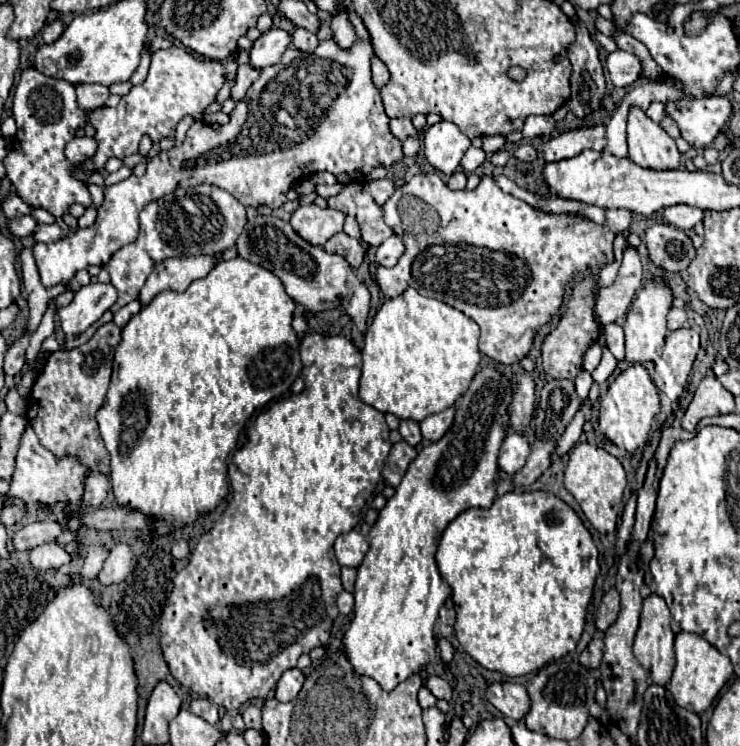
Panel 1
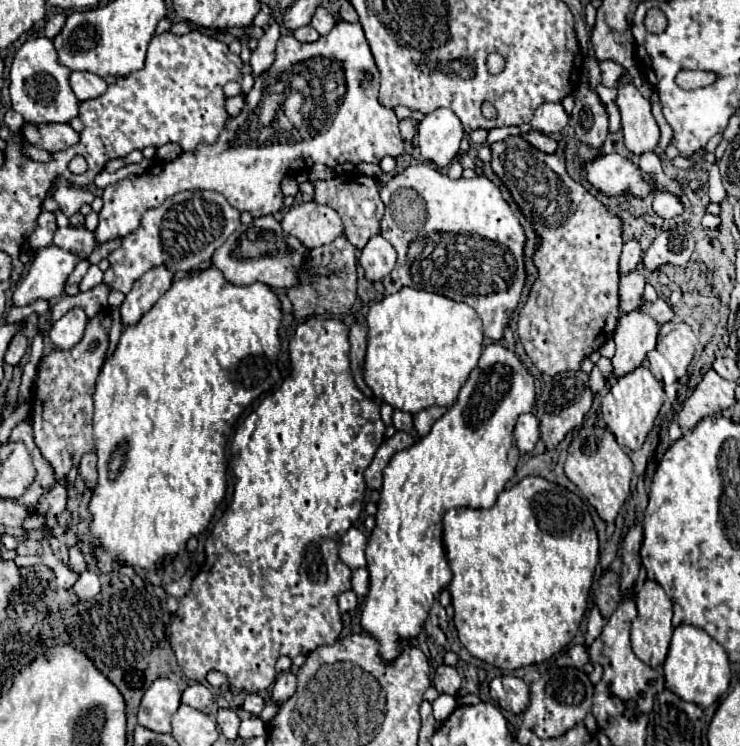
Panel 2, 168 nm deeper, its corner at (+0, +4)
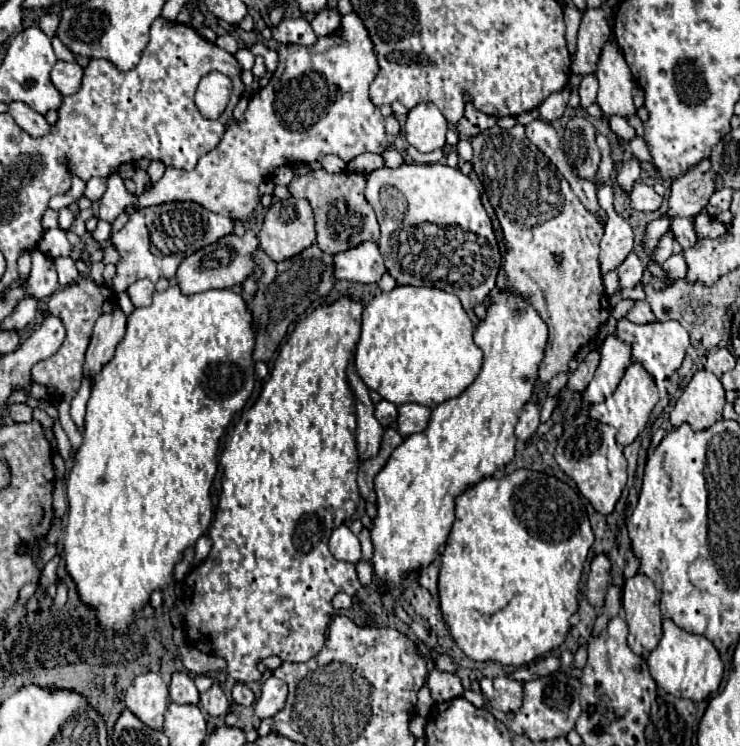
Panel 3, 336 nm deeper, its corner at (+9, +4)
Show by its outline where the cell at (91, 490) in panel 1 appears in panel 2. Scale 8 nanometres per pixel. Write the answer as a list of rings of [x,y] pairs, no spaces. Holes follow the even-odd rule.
[[[90,451],[90,453],[84,453],[80,461],[80,475],[84,477],[86,485],[88,487],[94,487],[94,479],[96,479],[96,471],[94,471],[94,459],[96,459],[96,451]]]

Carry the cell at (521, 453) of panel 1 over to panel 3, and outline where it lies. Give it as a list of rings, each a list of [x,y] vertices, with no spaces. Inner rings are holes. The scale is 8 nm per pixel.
[[[527,403],[519,413],[515,435],[519,441],[529,441],[529,437],[537,431],[537,427],[539,427],[539,409],[535,403]]]

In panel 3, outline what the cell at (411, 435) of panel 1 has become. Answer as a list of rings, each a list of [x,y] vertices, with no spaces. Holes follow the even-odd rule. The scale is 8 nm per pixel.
[[[381,401],[375,405],[375,417],[383,427],[395,427],[397,425],[397,407],[389,401]]]

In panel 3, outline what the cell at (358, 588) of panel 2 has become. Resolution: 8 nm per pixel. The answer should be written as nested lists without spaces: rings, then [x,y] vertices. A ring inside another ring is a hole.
[[[359,561],[357,563],[357,577],[361,585],[369,585],[373,581],[373,567],[369,561]]]

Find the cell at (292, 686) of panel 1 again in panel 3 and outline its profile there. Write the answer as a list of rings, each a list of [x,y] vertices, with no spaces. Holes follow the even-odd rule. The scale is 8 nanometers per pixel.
[[[271,675],[265,683],[263,683],[263,691],[261,691],[261,697],[255,705],[255,715],[259,719],[267,719],[267,717],[273,717],[275,713],[281,711],[281,707],[285,705],[285,699],[287,699],[287,687],[285,687],[285,681],[277,679],[275,675]]]

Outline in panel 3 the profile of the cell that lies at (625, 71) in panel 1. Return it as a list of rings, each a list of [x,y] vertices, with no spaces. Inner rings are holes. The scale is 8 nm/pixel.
[[[595,73],[585,75],[585,77],[583,77],[583,81],[581,81],[581,87],[579,87],[581,107],[589,107],[589,105],[593,105],[593,103],[595,103],[595,99],[597,99],[597,89],[599,89],[599,83],[597,83]]]

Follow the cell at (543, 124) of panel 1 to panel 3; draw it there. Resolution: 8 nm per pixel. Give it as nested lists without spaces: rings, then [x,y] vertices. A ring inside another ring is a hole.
[[[569,85],[563,89],[563,91],[559,91],[559,93],[553,93],[553,95],[549,95],[541,105],[539,105],[539,117],[543,119],[543,121],[547,121],[547,123],[553,123],[555,119],[559,119],[561,115],[563,115],[563,111],[565,111],[565,107],[567,107],[567,99],[569,99]]]

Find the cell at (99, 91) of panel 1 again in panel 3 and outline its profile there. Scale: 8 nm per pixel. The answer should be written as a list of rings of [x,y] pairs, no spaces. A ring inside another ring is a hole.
[[[57,61],[53,71],[51,71],[51,81],[53,85],[61,91],[61,95],[73,95],[79,91],[83,79],[83,69],[77,63],[65,63]]]

